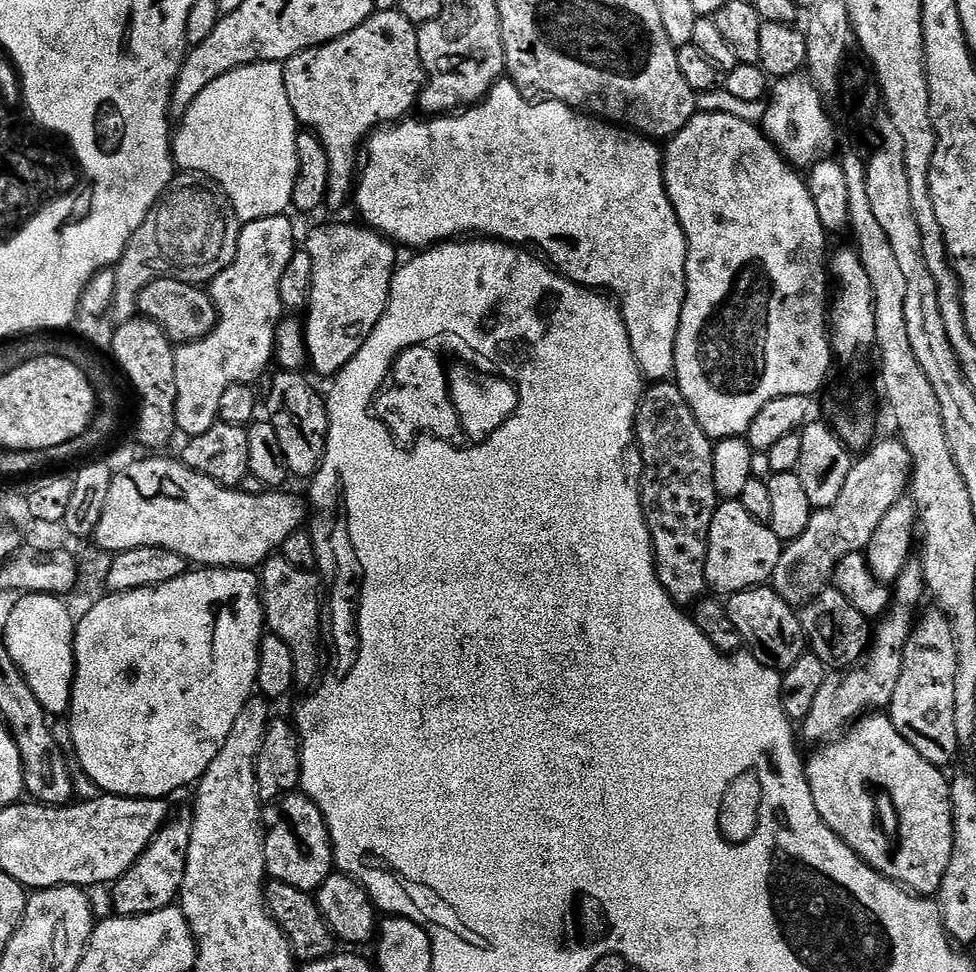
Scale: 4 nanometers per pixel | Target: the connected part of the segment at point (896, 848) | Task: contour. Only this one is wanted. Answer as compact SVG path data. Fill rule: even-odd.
M865 714L861 716L843 735L817 747L813 752L816 753L812 757L807 757L806 771L810 794L814 794L814 806L818 806L818 814L822 818L822 822L826 822L826 826L830 826L830 830L834 830L834 834L838 834L838 838L842 838L842 842L846 842L846 846L850 846L850 850L857 852L875 872L881 872L889 880L894 880L897 884L925 898L939 893L940 883L946 874L946 868L950 866L952 851L954 850L952 785L949 777L947 775L944 777L945 773L935 764L926 762L926 758L922 758L922 754L918 754L918 750L914 750L914 746L910 746L910 742L906 742L906 738L902 738L902 734L898 734L891 715L888 714Z

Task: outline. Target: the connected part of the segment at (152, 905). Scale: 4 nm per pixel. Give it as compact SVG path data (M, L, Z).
M187 819L164 825L164 829L148 843L147 850L122 874L122 878L111 885L112 904L117 916L145 916L177 903L180 887L184 881L184 867L190 846L191 823Z

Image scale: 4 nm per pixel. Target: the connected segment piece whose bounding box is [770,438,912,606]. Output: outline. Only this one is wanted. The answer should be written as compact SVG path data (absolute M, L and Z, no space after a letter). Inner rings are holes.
M899 439L884 440L881 444L873 443L853 463L850 478L846 478L846 486L842 486L842 495L838 498L838 502L834 502L834 506L829 508L813 511L810 526L806 526L804 533L797 540L787 541L786 547L778 558L778 566L772 575L771 587L775 588L777 594L787 604L803 606L810 603L819 592L824 591L833 583L838 562L842 562L846 554L864 552L867 549L870 538L874 538L874 530L878 530L878 522L882 522L882 518L886 518L889 510L901 503L900 495L903 492L905 495L909 491L911 479L912 458Z

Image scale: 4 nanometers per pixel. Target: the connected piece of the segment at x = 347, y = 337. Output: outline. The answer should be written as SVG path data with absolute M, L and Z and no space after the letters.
M324 224L309 234L306 244L310 262L314 262L314 274L306 309L308 320L303 321L304 344L310 368L327 378L335 377L336 373L344 369L346 362L350 362L350 358L362 350L362 342L370 338L374 326L378 326L390 298L392 273L398 267L397 245L379 232L356 224Z

